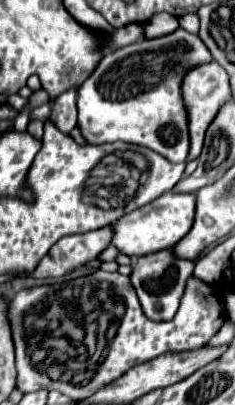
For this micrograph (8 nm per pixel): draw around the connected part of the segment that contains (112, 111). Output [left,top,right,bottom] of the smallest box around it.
[78,28,212,162]

